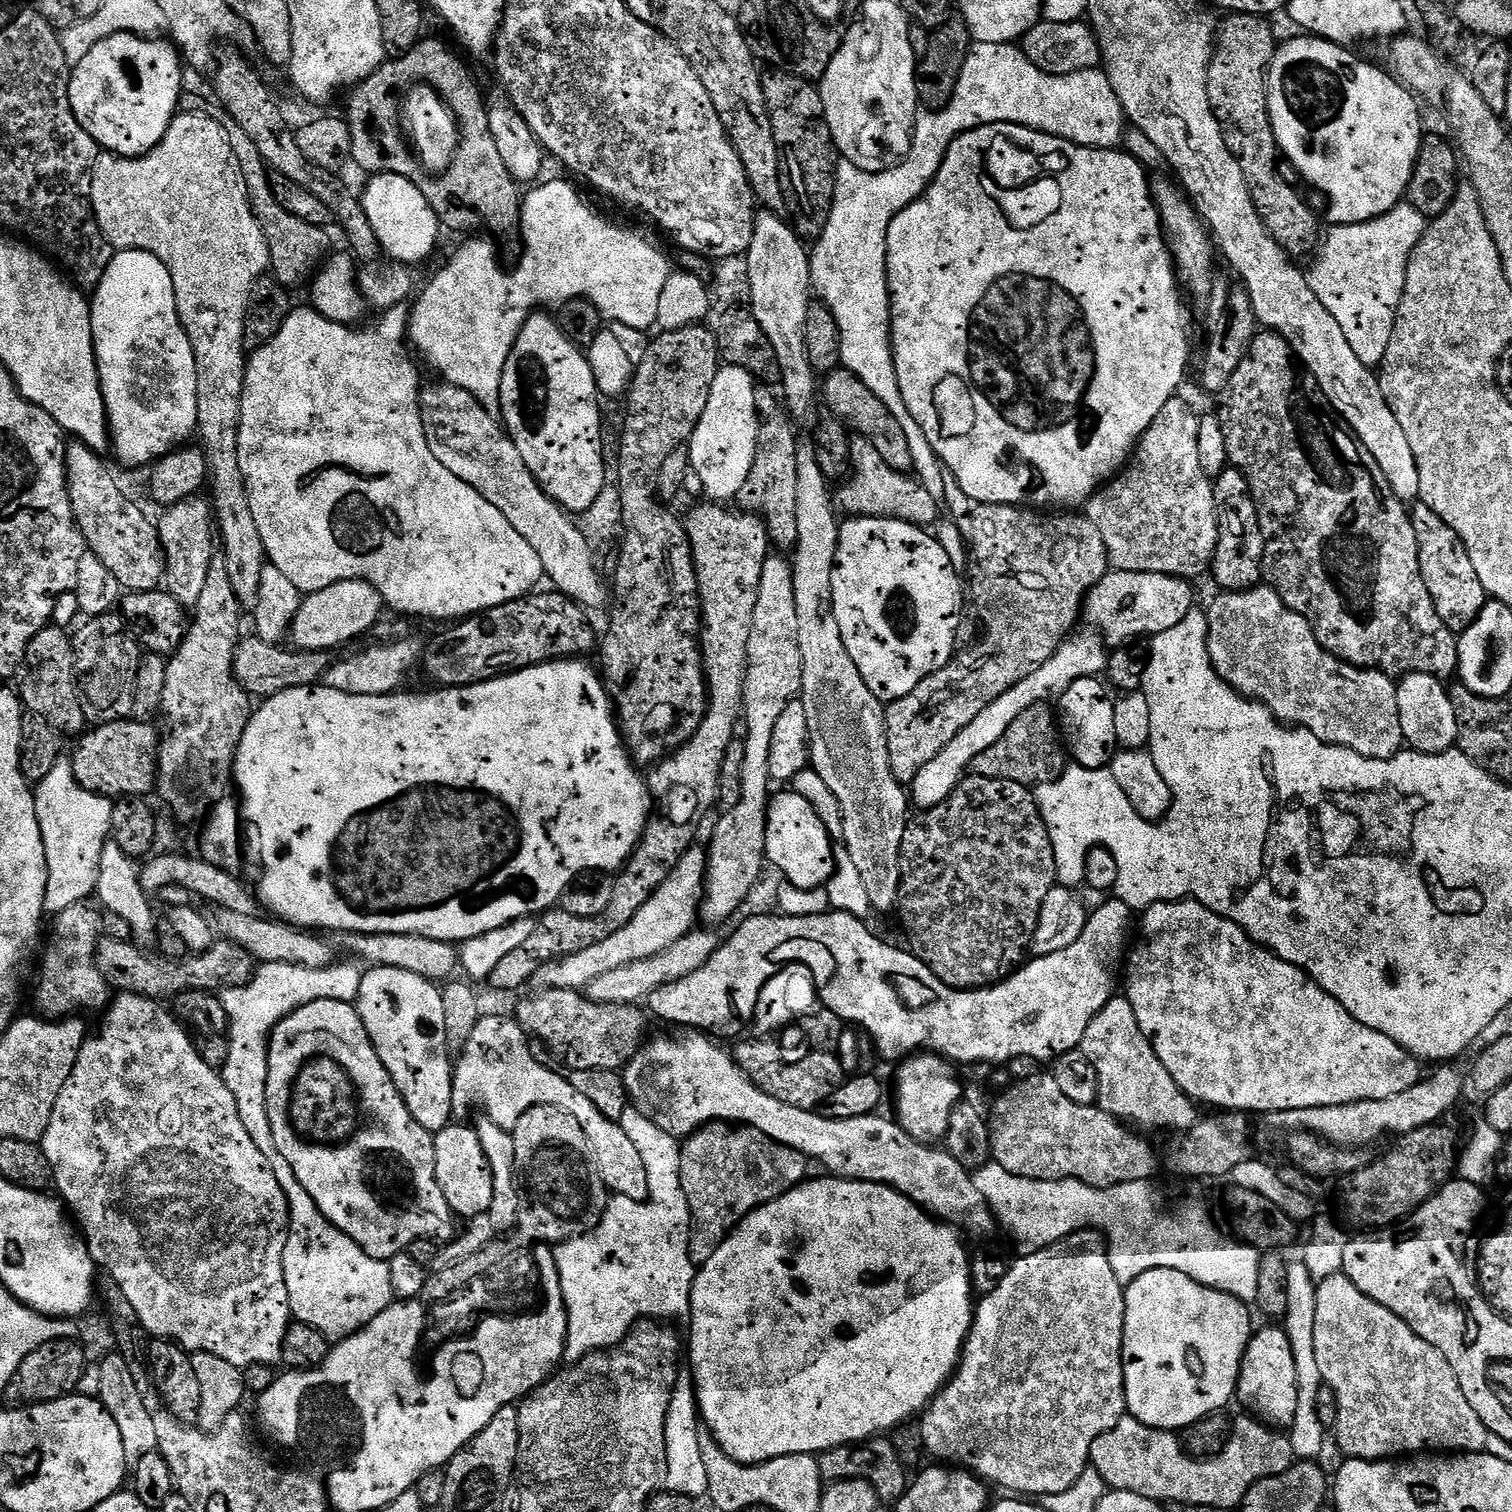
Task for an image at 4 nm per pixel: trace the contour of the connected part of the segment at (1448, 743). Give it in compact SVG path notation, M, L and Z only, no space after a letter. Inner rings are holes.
M1411 672L1397 683L1398 718L1402 722L1404 743L1411 751L1437 756L1457 747L1458 718L1454 718L1454 706L1449 689L1439 676Z

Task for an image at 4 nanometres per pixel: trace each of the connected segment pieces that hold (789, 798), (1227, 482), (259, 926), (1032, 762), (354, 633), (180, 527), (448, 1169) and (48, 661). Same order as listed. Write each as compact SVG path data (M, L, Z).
M785 790L771 797L768 801L768 825L766 826L767 863L772 864L784 875L787 883L798 886L802 890L814 890L827 885L832 871L836 869L834 840L829 836L826 826L822 826L822 818L814 814L814 806L802 798L802 794Z
M1234 467L1225 468L1221 476L1215 477L1212 489L1216 503L1216 525L1218 526L1218 542L1212 555L1210 576L1213 576L1225 592L1246 592L1261 583L1264 574L1264 535L1260 529L1260 511L1256 509L1256 500L1252 497L1252 487L1248 478Z
M219 909L214 916L214 932L220 940L242 946L260 964L301 964L307 968L327 968L337 959L337 949L327 939L318 940L317 935L306 930L293 928L274 918L263 920L263 915L234 914L234 910Z
M1051 703L1035 704L1030 710L1018 714L1014 722L1010 722L1010 730L990 746L990 750L982 750L978 758L974 758L970 769L971 775L982 778L998 778L1006 782L1018 782L1029 786L1052 784L1059 780L1066 771L1066 744L1058 727L1058 716Z
M343 580L326 586L326 590L309 592L301 599L298 614L292 618L290 640L297 649L306 652L328 652L340 648L359 636L371 633L381 623L380 611L385 611L384 599L370 582Z
M193 498L173 504L165 511L168 513L161 520L158 520L160 544L164 547L166 591L174 598L178 598L178 602L188 610L195 609L198 597L201 596L206 583L206 574L210 574L210 566L214 555L214 549L212 549L212 540L214 544L214 509L207 499L200 499Z
M453 1122L434 1136L434 1166L436 1181L442 1190L442 1198L450 1206L453 1217L464 1216L465 1221L476 1216L486 1216L490 1202L494 1202L494 1174L482 1150L482 1138L478 1138L475 1127L467 1128L464 1122Z
M49 626L43 628L30 642L24 681L18 687L22 703L31 715L46 718L54 730L65 737L79 737L85 731L86 721L80 689L76 687L76 650L73 637L65 629Z

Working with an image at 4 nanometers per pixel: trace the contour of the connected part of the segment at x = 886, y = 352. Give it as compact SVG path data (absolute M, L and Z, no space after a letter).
M994 42L973 43L968 50L968 57L962 66L962 74L958 78L958 86L944 108L924 110L917 115L916 129L912 131L910 154L901 164L885 172L867 172L858 166L847 162L836 165L836 189L834 202L830 210L830 218L826 222L826 230L815 241L810 252L812 261L812 286L815 295L834 314L838 322L838 330L842 334L843 367L849 368L854 375L866 382L866 387L876 395L890 410L894 418L906 434L906 442L910 450L910 458L915 479L926 486L930 498L947 501L949 477L934 446L930 446L930 438L922 434L922 426L914 422L910 410L906 410L906 402L902 402L902 390L898 390L898 374L892 361L892 300L888 296L888 247L886 238L890 230L890 222L906 206L910 206L932 184L932 179L938 174L942 162L946 158L946 150L964 132L980 128L984 124L1017 124L1033 128L1036 132L1050 134L1054 138L1062 138L1071 144L1083 148L1121 147L1126 131L1126 117L1122 102L1118 102L1118 94L1114 94L1114 86L1110 86L1108 76L1100 68L1087 68L1074 74L1055 76L1049 72L1038 70L1030 58L1026 58L1023 47L1015 43L995 44Z

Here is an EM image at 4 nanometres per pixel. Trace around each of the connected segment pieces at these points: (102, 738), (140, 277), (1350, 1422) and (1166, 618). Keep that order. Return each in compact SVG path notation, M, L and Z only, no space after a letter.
M129 718L126 720L115 720L114 722L110 722L109 724L101 724L99 726L93 727L91 731L87 734L81 735L79 737L78 743L80 745L76 748L76 753L70 757L70 763L72 765L72 769L76 771L76 778L80 781L82 787L87 792L94 792L98 796L107 796L109 798L144 798L147 797L149 794L148 791L151 793L156 786L156 765L158 763L158 757L160 755L160 741L162 739L162 732L159 727L158 729L155 728L155 723L152 722L145 722L142 720L137 720L135 718Z
M120 250L115 253L90 300L96 369L108 415L110 444L116 456L132 468L151 465L187 445L196 432L198 418L198 370L190 338L180 321L170 270L149 252Z
M1338 1271L1330 1278L1319 1281L1316 1286L1316 1309L1314 1310L1314 1355L1318 1361L1318 1370L1322 1370L1324 1383L1330 1390L1334 1390L1336 1401L1338 1402L1338 1422L1334 1429L1336 1444L1345 1453L1345 1457L1354 1460L1390 1460L1393 1458L1408 1458L1413 1454L1467 1454L1470 1452L1485 1451L1487 1446L1488 1431L1486 1426L1482 1426L1482 1418L1474 1414L1474 1409L1470 1407L1470 1402L1466 1402L1466 1394L1462 1394L1462 1386L1458 1386L1458 1378L1454 1378L1454 1370L1450 1370L1450 1362L1430 1346L1402 1318L1390 1314L1386 1306L1378 1306L1374 1298L1366 1298L1354 1282L1345 1276L1343 1271Z
M1110 570L1088 591L1082 616L1103 635L1105 645L1128 646L1139 641L1139 636L1151 638L1178 626L1186 614L1193 612L1192 588L1188 584L1182 576Z

